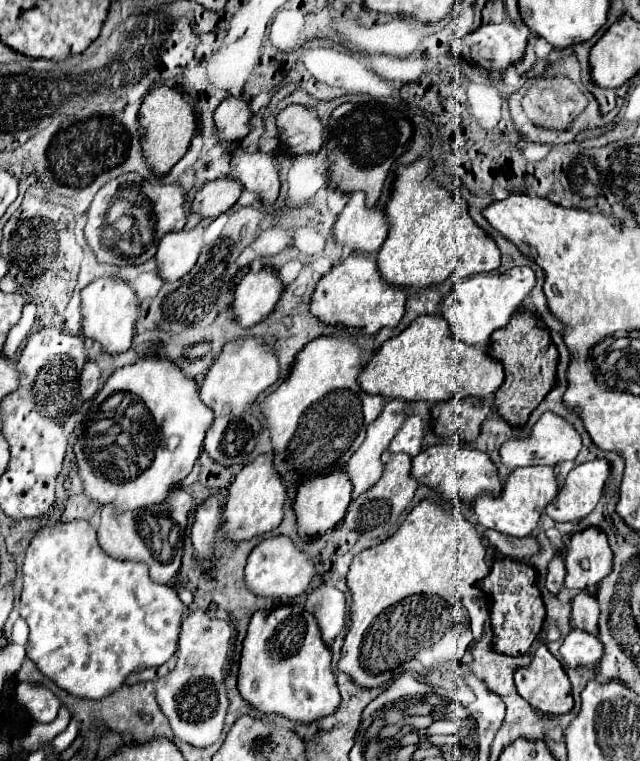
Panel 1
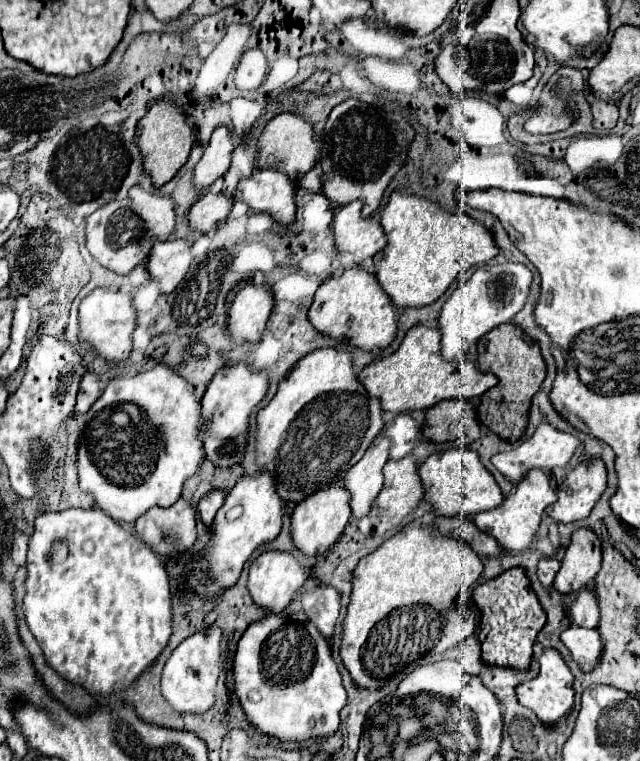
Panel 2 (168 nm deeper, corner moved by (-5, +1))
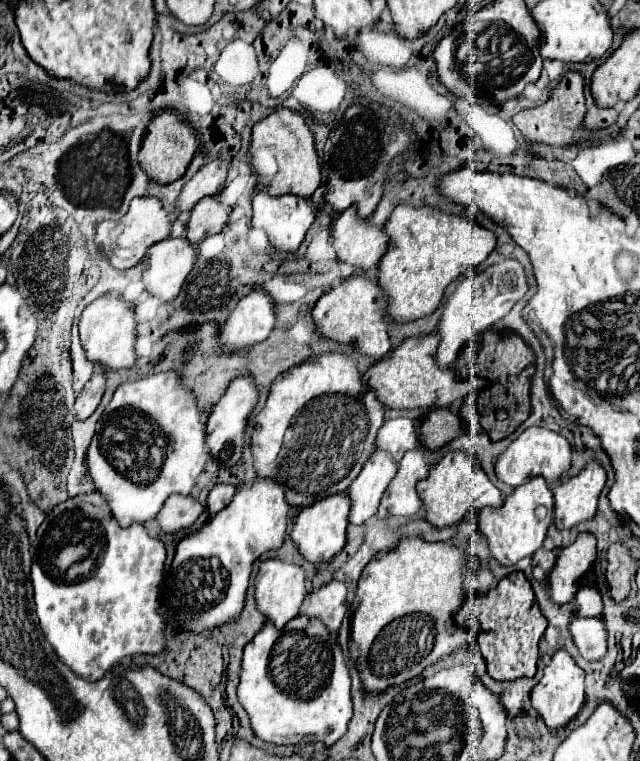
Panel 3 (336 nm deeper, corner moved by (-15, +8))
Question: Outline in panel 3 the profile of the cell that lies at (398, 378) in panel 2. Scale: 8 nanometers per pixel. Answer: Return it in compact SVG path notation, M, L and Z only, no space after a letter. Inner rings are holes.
M436 333L404 339L402 345L398 345L390 357L376 361L364 373L364 383L368 383L368 387L376 391L378 401L390 409L448 407L450 403L465 398L471 392L468 380L459 379L454 371L436 363L438 343L440 337Z

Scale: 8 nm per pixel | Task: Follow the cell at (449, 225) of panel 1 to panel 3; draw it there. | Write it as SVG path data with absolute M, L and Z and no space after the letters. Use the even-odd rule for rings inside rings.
M400 203L384 229L390 241L384 259L378 263L378 283L388 297L386 311L398 323L434 313L446 287L466 269L480 265L496 247L496 235L492 231L436 207Z

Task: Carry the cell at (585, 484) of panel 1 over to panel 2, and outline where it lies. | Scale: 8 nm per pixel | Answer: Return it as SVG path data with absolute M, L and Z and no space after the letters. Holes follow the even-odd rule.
M588 458L568 472L566 482L558 490L558 500L550 508L546 508L546 514L560 524L582 520L590 514L604 490L604 462L600 458Z

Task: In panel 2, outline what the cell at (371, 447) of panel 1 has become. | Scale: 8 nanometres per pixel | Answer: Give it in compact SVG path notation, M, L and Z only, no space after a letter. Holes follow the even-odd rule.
M382 434L376 436L364 458L354 464L344 478L344 488L350 492L354 520L370 510L370 504L382 490L382 468L388 462L388 446L390 442Z

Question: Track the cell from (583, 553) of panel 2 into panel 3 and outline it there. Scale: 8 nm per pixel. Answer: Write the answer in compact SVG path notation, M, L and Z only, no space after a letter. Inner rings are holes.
M580 533L578 539L558 553L556 569L550 573L550 597L558 605L574 599L578 579L592 567L596 559L596 537Z

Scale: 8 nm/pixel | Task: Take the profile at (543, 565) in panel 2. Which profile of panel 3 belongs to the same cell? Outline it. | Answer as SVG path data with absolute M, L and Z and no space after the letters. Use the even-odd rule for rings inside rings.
M538 549L532 557L532 567L534 567L534 577L538 581L548 581L548 575L556 563L556 551L546 551Z

